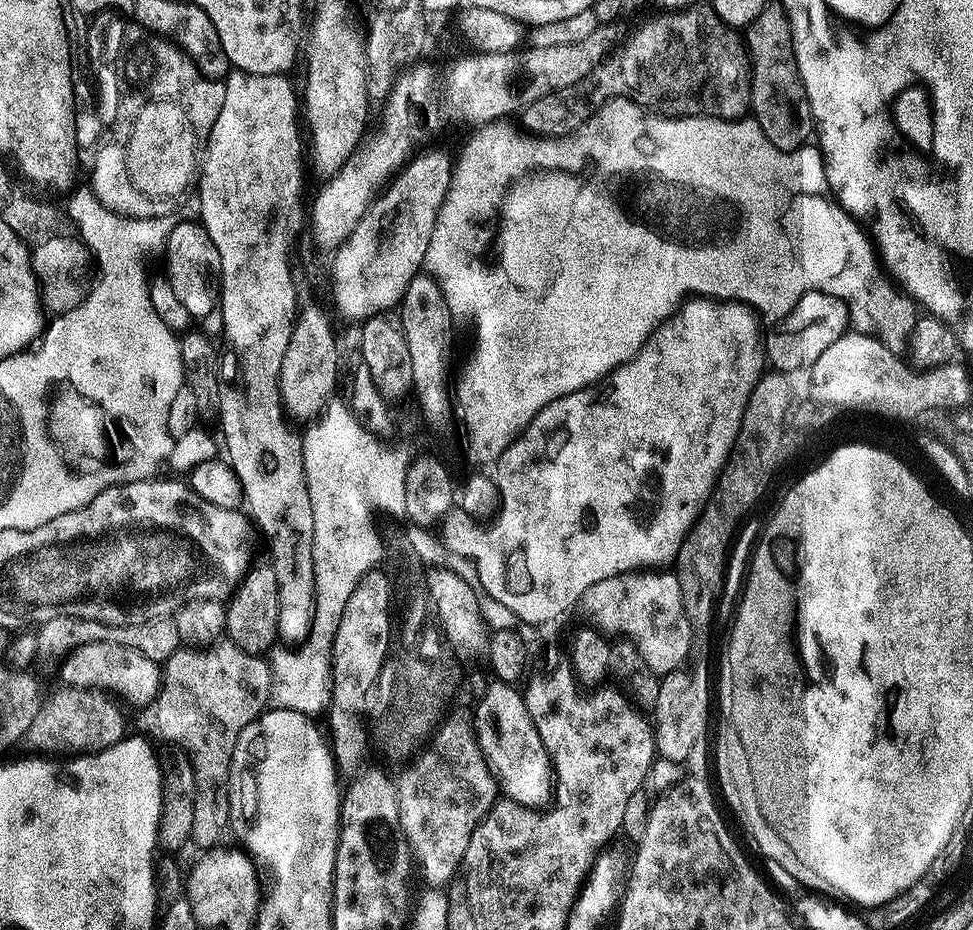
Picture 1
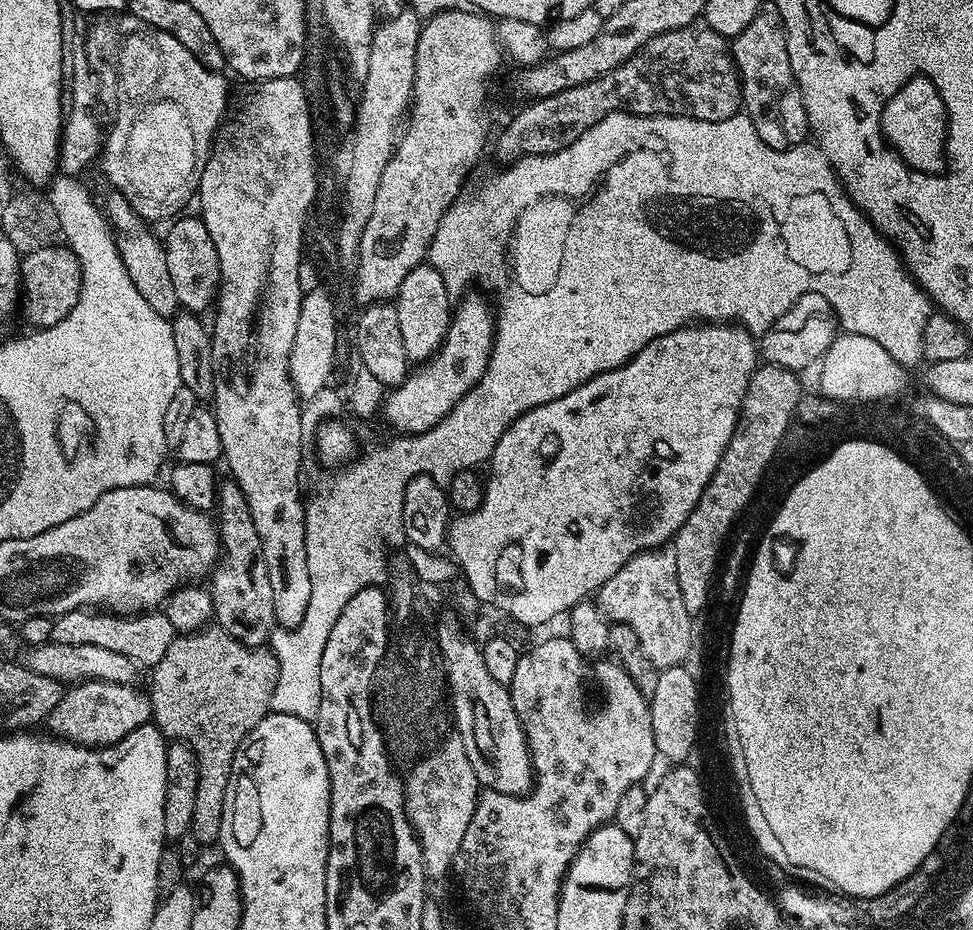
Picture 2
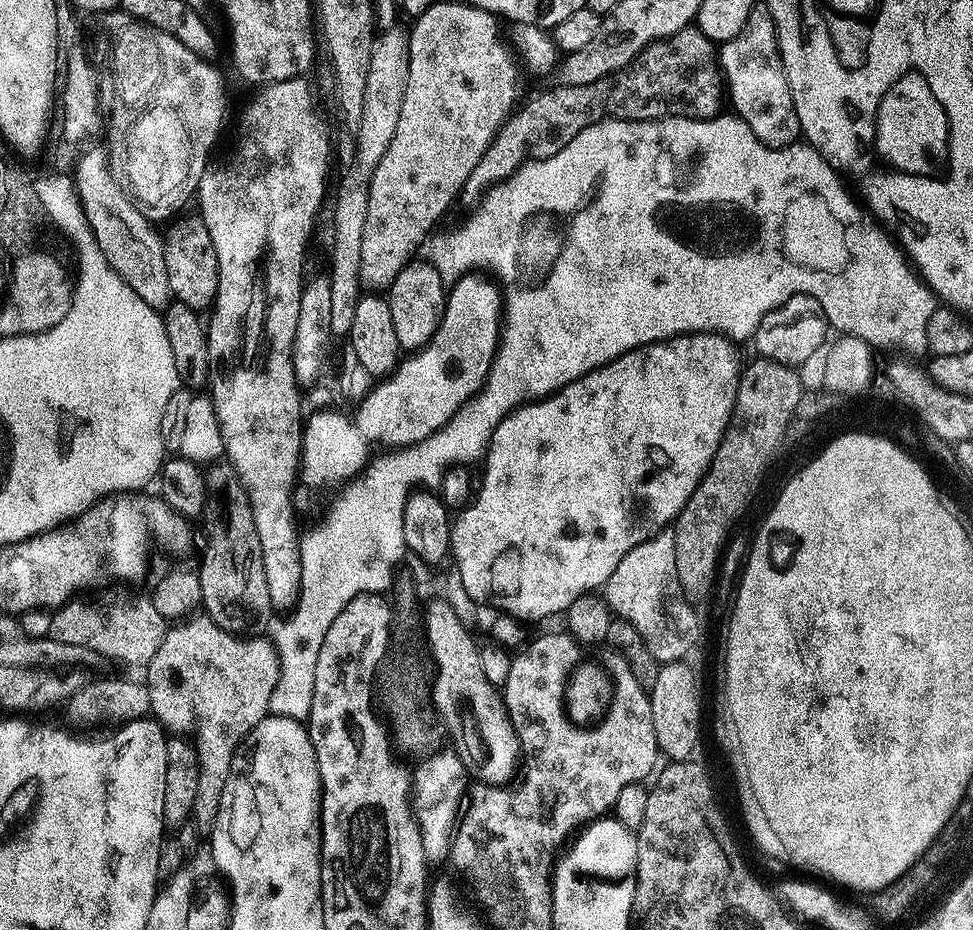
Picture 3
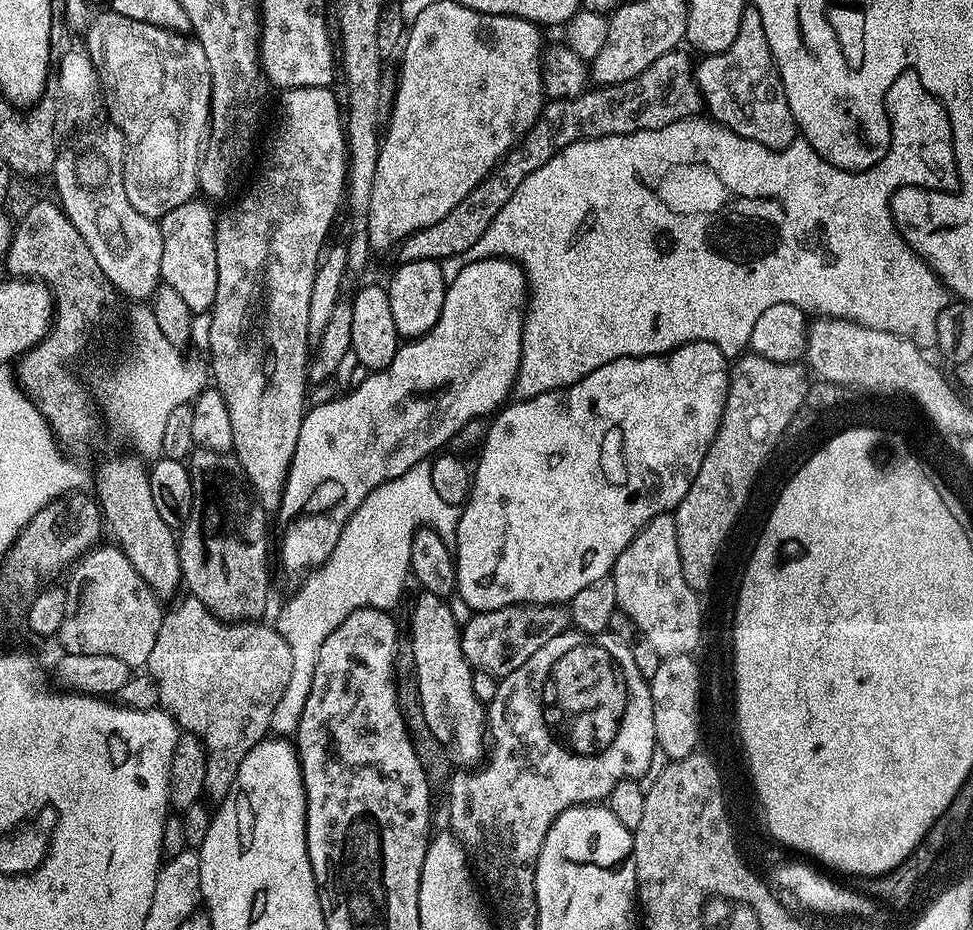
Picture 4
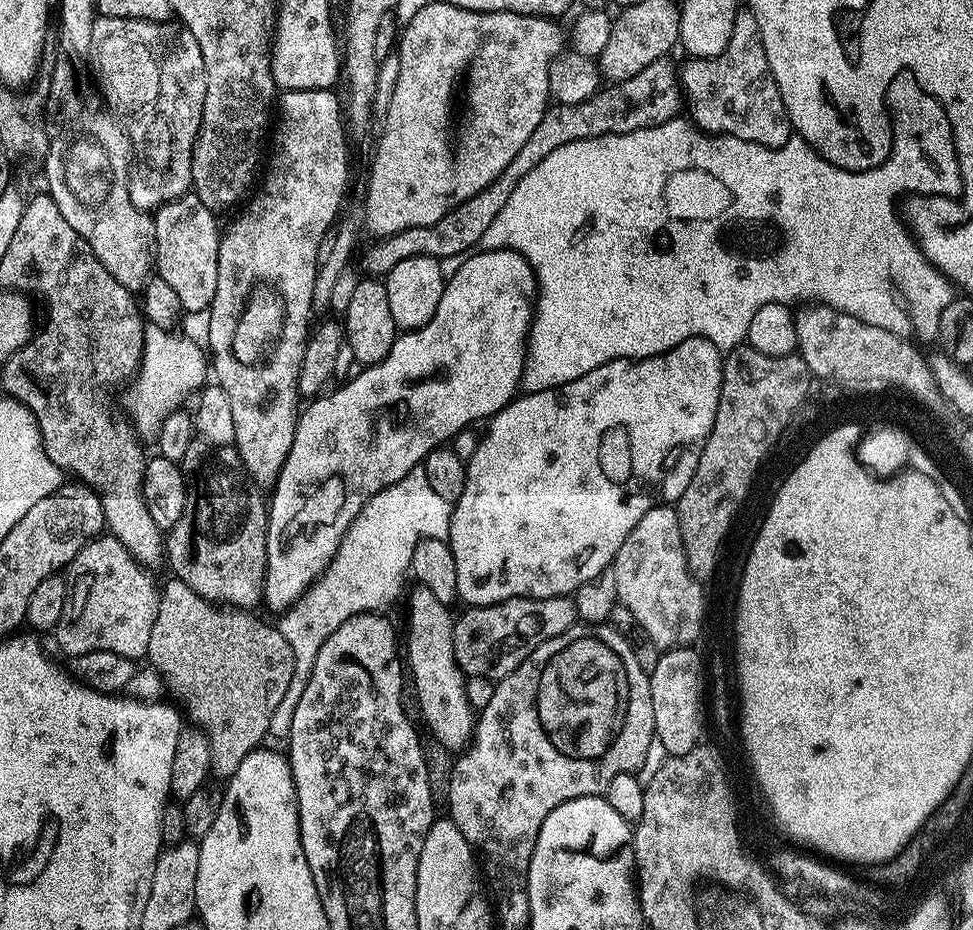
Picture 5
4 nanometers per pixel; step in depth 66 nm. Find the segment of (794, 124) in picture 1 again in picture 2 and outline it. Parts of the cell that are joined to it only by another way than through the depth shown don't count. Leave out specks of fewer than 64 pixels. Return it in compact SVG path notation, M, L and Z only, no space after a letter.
M764 3L750 26L731 41L730 55L742 81L743 111L754 122L758 138L779 152L805 143L810 136L808 115L790 66L784 23L772 3Z

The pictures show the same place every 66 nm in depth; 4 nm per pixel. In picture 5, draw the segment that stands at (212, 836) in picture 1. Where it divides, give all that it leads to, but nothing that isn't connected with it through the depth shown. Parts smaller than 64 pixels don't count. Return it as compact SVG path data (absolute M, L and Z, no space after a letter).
M175 578L159 589L158 618L154 618L154 630L150 630L150 646L147 663L164 676L165 681L188 703L191 723L204 729L210 738L212 771L218 777L231 778L238 770L242 758L265 743L274 710L286 692L290 690L296 673L294 650L280 632L279 627L263 624L251 611L229 608L202 598L186 582Z

